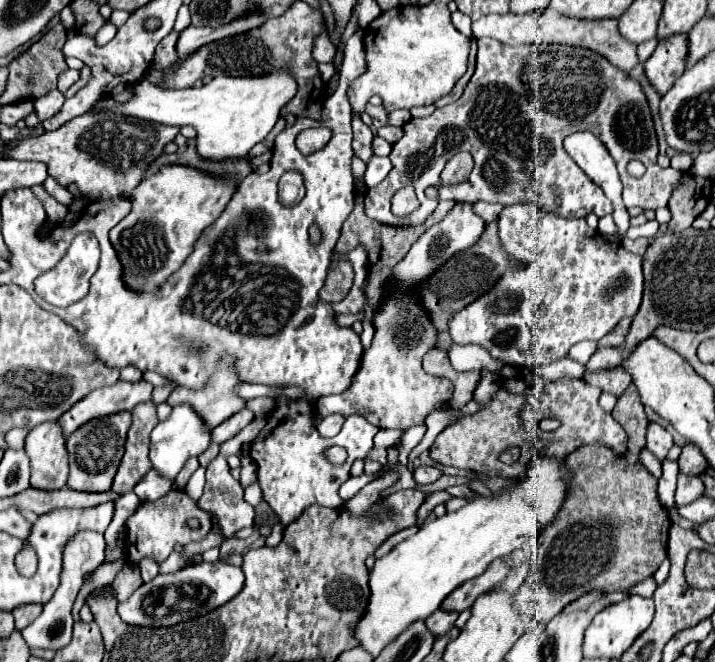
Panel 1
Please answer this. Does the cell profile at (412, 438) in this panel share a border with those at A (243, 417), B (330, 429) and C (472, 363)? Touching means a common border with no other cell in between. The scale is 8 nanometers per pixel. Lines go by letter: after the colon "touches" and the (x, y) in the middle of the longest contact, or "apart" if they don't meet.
A: apart
B: apart
C: apart

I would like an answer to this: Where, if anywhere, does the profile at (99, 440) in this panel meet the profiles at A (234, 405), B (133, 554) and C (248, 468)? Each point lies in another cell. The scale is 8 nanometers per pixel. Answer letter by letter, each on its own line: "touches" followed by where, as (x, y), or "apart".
A: apart
B: apart
C: apart

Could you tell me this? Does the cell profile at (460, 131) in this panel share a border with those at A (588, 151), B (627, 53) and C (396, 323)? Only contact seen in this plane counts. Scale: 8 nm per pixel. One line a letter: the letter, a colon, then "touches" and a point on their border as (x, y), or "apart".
A: touches (589, 176)
B: touches (564, 44)
C: touches (464, 202)

